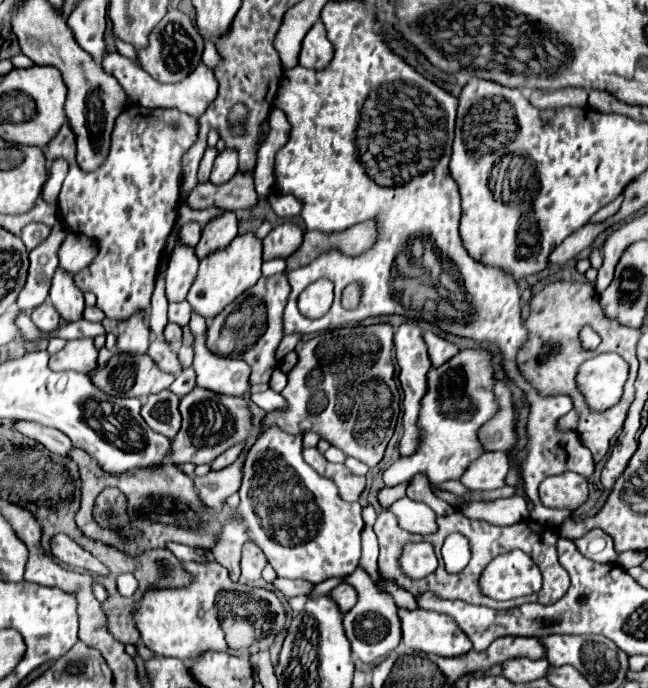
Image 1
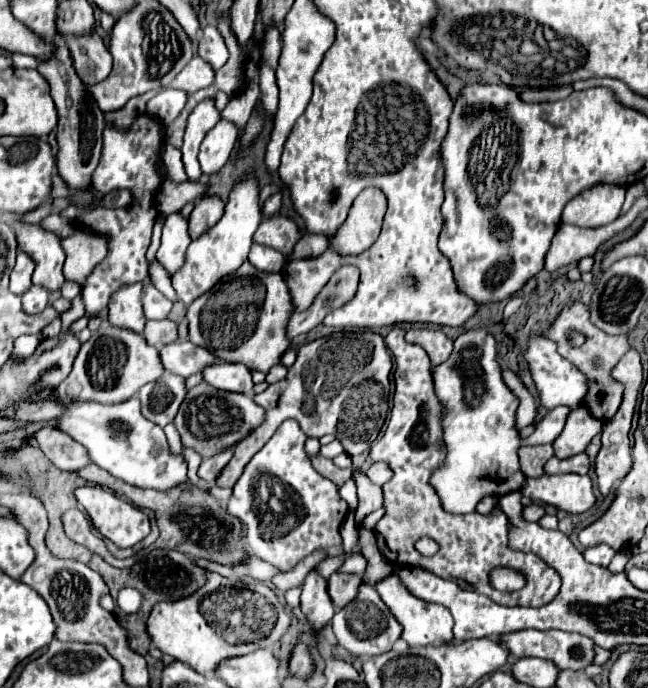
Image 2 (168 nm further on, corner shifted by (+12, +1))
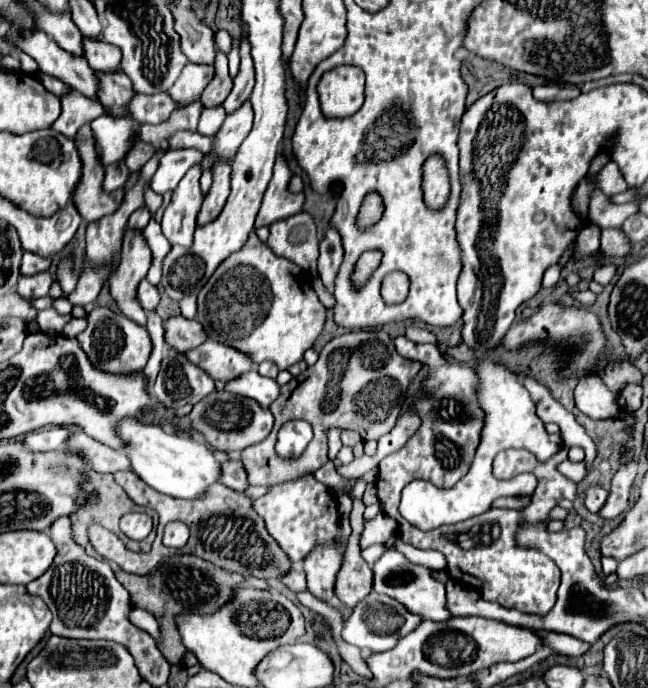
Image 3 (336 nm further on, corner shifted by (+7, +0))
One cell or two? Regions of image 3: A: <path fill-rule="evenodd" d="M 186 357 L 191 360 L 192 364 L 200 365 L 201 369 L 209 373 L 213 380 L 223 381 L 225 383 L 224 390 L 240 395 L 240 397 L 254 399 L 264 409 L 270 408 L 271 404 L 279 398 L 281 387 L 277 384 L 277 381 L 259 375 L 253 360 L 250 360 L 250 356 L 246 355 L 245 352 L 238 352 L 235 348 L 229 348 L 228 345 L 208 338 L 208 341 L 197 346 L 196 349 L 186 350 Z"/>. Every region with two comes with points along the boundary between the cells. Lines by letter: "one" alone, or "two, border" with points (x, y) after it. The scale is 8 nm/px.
A: two, border (254, 368), (251, 368), (237, 378), (229, 380), (225, 384)

